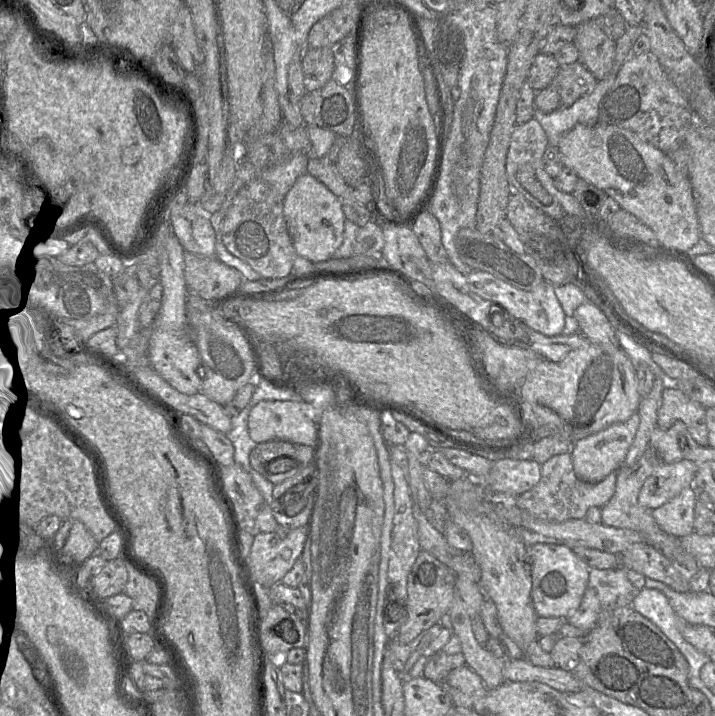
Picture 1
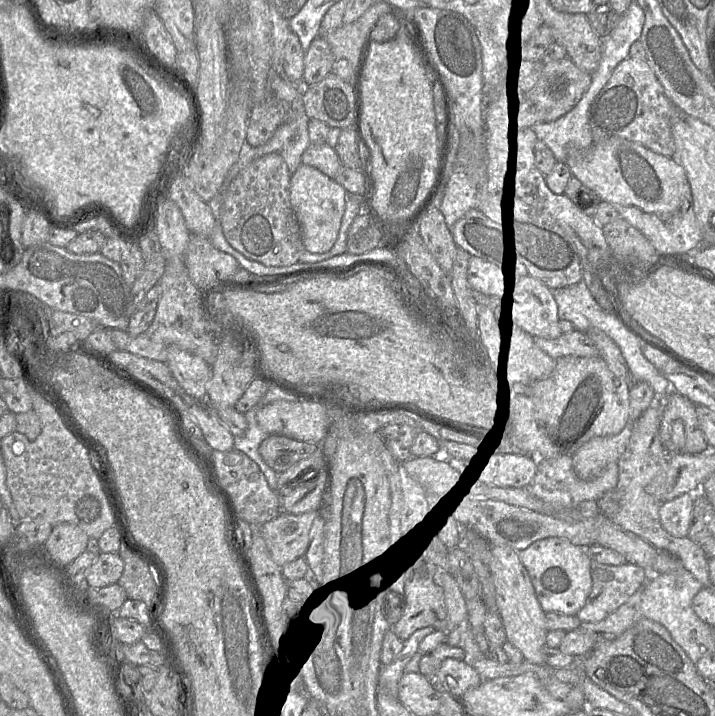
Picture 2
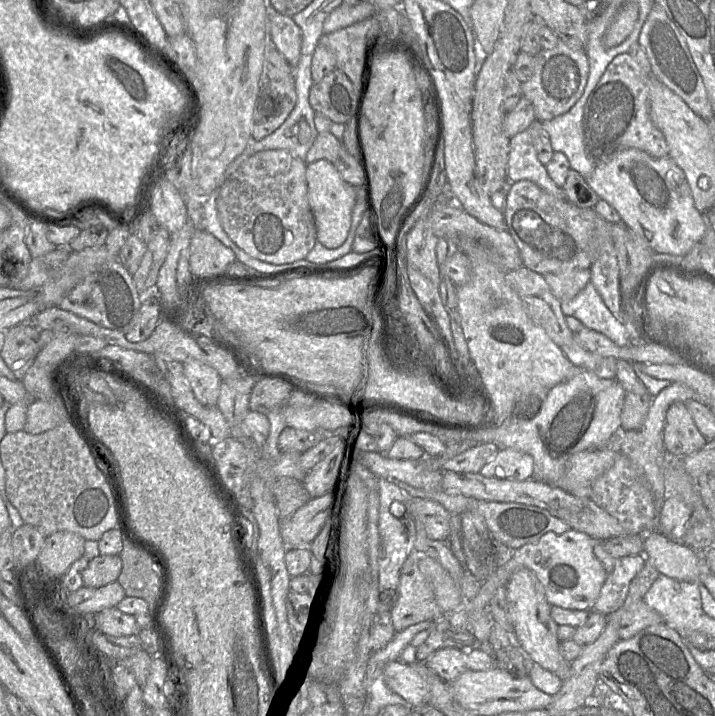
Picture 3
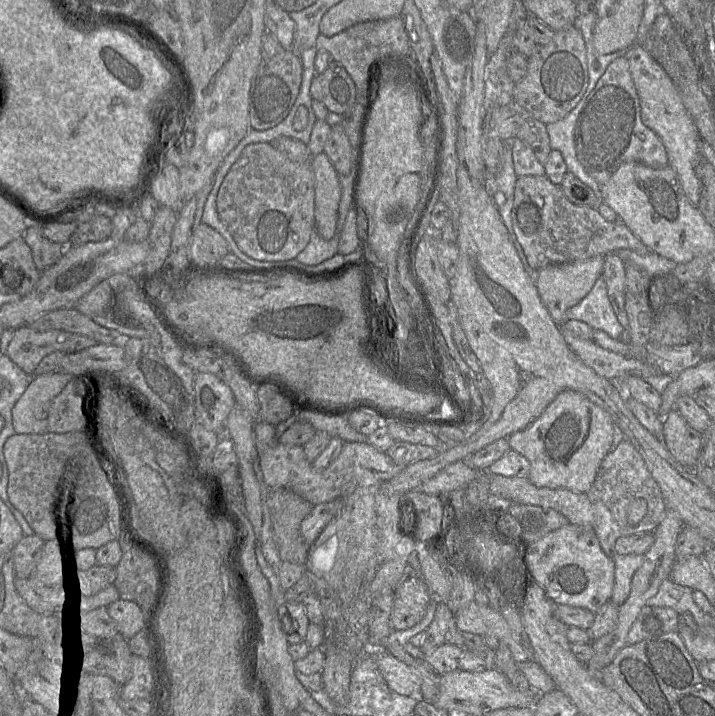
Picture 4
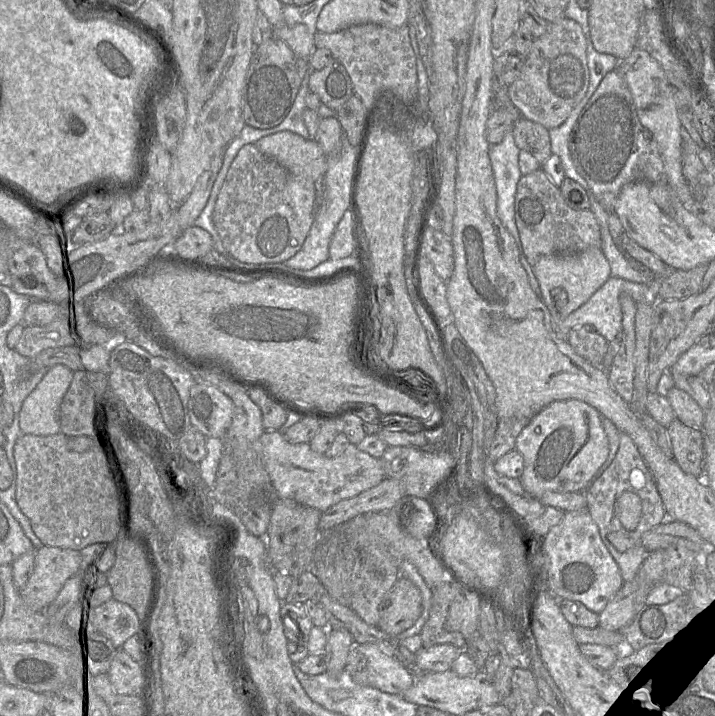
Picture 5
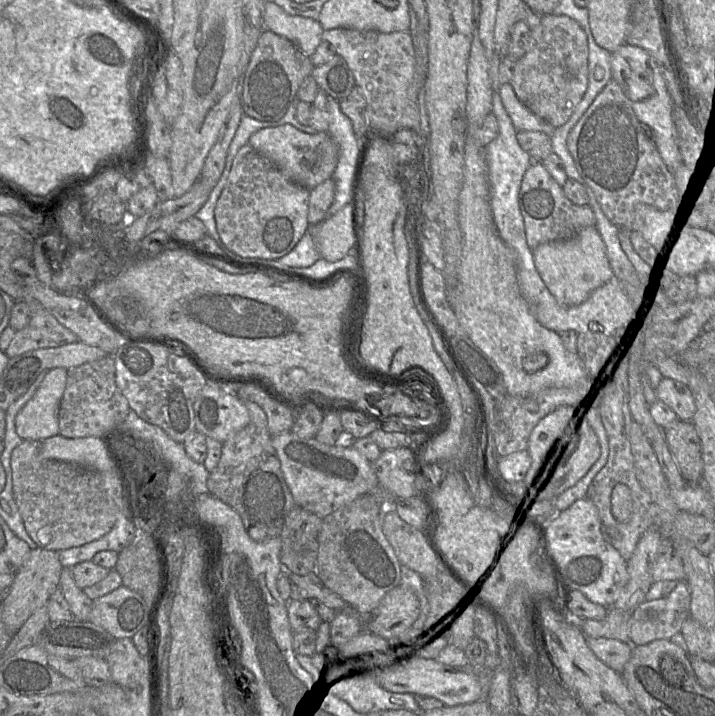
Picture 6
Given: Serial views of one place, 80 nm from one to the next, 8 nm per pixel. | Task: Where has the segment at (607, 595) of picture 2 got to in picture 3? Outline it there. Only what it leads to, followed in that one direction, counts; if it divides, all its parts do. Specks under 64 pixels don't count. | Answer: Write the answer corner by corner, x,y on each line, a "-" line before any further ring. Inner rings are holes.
594,540
594,554
606,571
606,580
590,612
610,615
625,602
630,583
646,563
643,554
613,558
605,549
604,541

